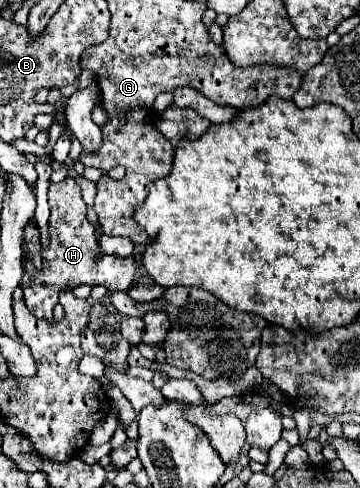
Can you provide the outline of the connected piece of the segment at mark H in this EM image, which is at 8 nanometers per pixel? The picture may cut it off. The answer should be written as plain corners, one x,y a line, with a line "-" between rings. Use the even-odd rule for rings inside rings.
67,177
61,183
51,183
49,195
51,195
49,197
51,245
49,249
41,249
43,269
37,271
35,275
25,273
21,279
21,287
29,311
39,319
53,321
53,307
57,305
57,295
61,289
73,289
79,283
87,283
87,285
105,285
107,289
127,291
133,285
133,277
135,277
135,257
103,255
101,259
95,259
97,255
95,229
87,219
87,205
81,197
81,187
75,183
73,177

